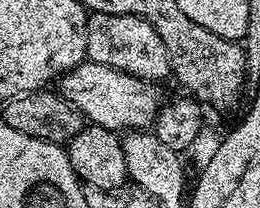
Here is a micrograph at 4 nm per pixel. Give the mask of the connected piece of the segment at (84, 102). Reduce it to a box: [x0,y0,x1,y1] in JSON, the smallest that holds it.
[58,58,162,134]

